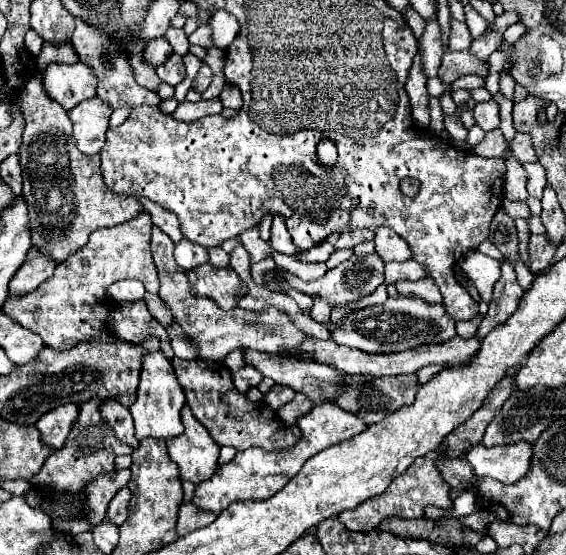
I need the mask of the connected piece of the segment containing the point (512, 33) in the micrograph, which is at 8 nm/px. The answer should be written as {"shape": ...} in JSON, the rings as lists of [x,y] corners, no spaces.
{"shape":[[[515,23],[515,25],[511,25],[511,27],[503,33],[503,39],[505,39],[505,41],[509,41],[509,43],[515,43],[515,41],[519,41],[519,37],[523,37],[525,33],[527,33],[525,25]]]}

